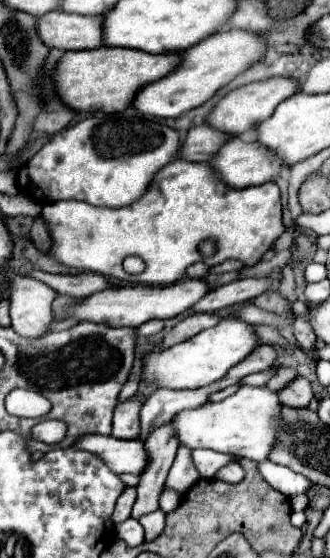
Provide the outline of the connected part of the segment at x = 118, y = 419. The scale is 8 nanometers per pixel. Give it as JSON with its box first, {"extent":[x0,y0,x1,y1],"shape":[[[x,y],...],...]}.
{"extent":[112,397,142,439],"shape":[[[132,397],[116,407],[114,419],[112,419],[112,437],[116,439],[136,439],[138,437],[140,407],[142,407],[140,397]]]}

